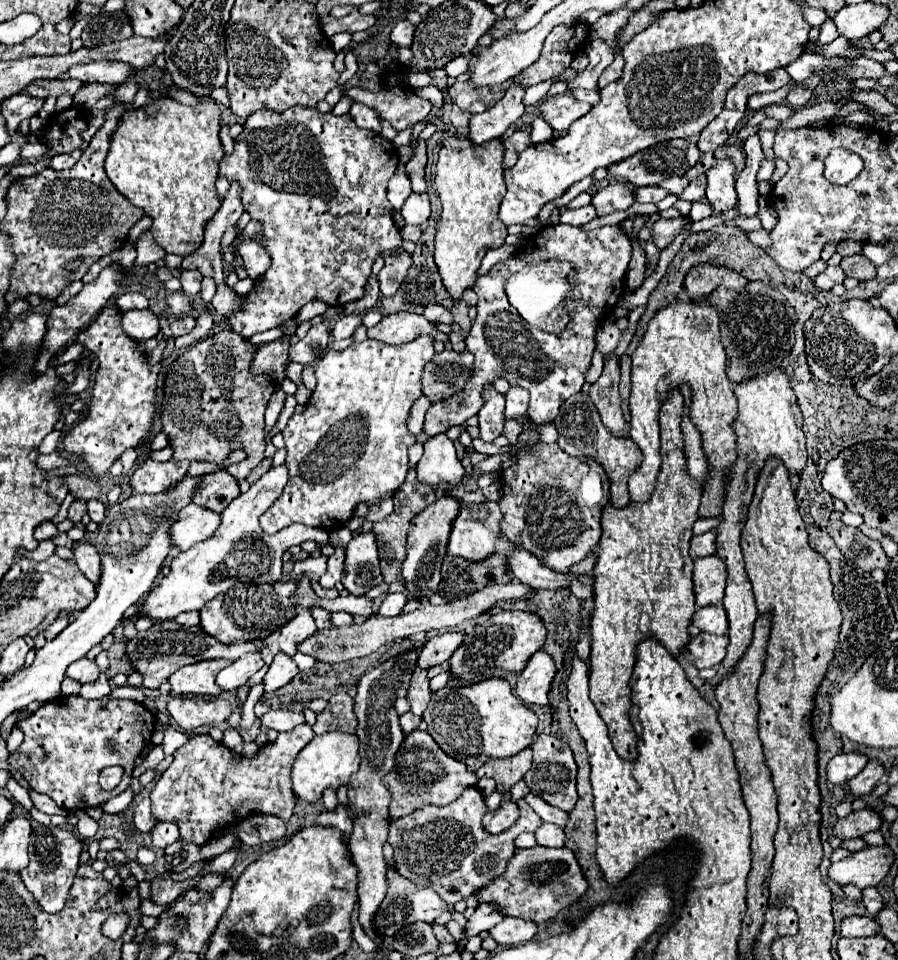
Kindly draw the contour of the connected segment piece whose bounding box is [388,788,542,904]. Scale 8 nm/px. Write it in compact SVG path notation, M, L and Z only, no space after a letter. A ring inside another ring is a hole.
M466 788L458 800L444 808L422 808L422 812L394 820L390 824L388 844L394 848L396 872L416 886L432 888L448 904L470 898L480 884L504 872L514 854L514 838L520 832L536 832L536 828L540 828L542 820L536 812L524 800L519 800L517 805L520 818L516 824L496 836L488 834L482 826L486 806L478 788Z

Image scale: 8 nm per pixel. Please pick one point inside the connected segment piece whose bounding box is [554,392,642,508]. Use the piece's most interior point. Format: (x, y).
(580, 433)

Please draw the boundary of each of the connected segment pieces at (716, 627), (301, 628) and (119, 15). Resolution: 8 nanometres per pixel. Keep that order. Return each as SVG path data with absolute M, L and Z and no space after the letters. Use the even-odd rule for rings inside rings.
M722 604L696 608L692 622L702 632L710 632L710 634L726 634L728 632L728 618L726 618L726 610Z
M300 610L296 618L290 620L284 628L274 632L264 640L264 646L260 648L262 660L268 666L278 652L284 652L286 656L294 656L298 652L298 644L310 638L316 632L316 622L310 614L310 610Z
M118 10L92 18L82 32L82 42L84 46L100 46L116 40L126 40L130 36L134 36L130 18L124 10Z

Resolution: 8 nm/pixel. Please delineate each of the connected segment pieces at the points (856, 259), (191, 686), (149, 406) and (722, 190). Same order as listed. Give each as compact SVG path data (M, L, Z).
M854 254L848 258L842 258L840 268L848 278L856 280L872 280L876 278L876 266L864 256L864 254Z
M202 660L190 666L178 668L170 676L170 686L174 696L196 694L196 696L218 696L220 688L216 688L216 674L226 668L230 660Z
M116 306L102 308L98 318L76 336L76 342L82 344L84 350L92 352L100 366L88 414L66 432L62 448L68 454L82 456L82 462L90 466L94 478L102 478L124 450L140 446L146 438L156 412L156 382L162 372L162 364L148 364L138 342L122 330L122 312Z
M728 158L716 162L716 166L706 172L706 176L708 176L706 198L712 206L714 216L722 216L724 212L728 212L736 206L736 188L734 188L732 174L736 174L736 170Z

